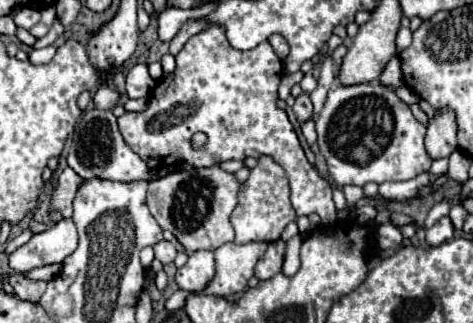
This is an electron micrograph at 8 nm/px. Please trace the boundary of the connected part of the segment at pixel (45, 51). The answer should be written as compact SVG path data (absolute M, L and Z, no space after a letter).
M48 46L48 48L42 48L42 50L32 50L28 60L30 60L30 64L36 64L36 66L38 64L48 64L54 58L54 54L56 54L56 48Z

